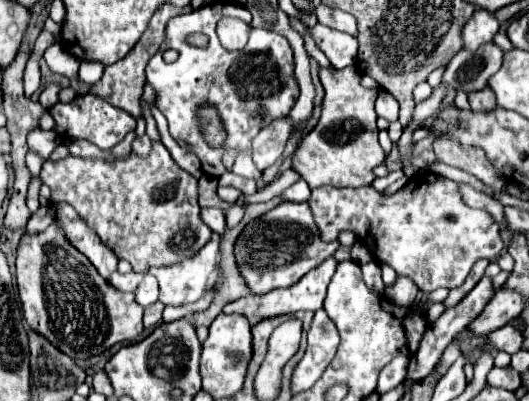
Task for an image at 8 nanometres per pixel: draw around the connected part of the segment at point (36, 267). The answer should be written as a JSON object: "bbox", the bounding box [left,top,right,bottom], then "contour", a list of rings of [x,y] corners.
{"bbox":[16,224,144,362],"contour":[[[50,224],[42,234],[22,236],[16,258],[16,278],[28,326],[78,362],[118,342],[134,340],[144,330],[144,308],[134,300],[134,294],[110,286],[110,282],[92,268],[90,260],[70,246],[56,224]]]}

